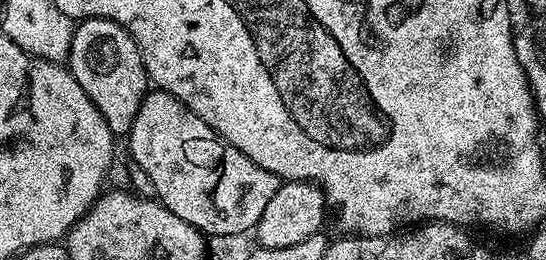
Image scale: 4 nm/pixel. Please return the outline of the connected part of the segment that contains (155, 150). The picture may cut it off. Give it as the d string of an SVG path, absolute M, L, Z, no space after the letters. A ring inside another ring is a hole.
M158 88L146 93L139 115L135 115L135 123L131 123L127 141L129 153L133 156L132 164L143 167L143 171L147 171L147 179L151 179L152 196L167 207L171 215L179 215L183 223L191 223L191 227L210 238L237 237L248 229L249 232L256 230L259 215L263 215L279 184L279 178L274 173L259 167L259 163L251 163L243 151L224 141L210 125L199 119L199 115L195 115L195 111L191 111L175 95Z

